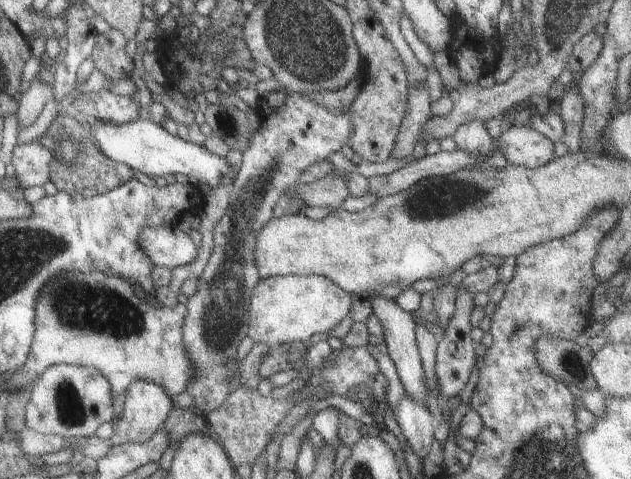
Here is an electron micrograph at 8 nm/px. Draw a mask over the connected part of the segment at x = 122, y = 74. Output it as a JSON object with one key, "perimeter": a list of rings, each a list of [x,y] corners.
{"perimeter":[[[111,28],[105,34],[96,34],[96,42],[90,57],[93,69],[101,71],[109,81],[131,78],[134,72],[132,55],[125,51],[128,39],[121,31]]]}

